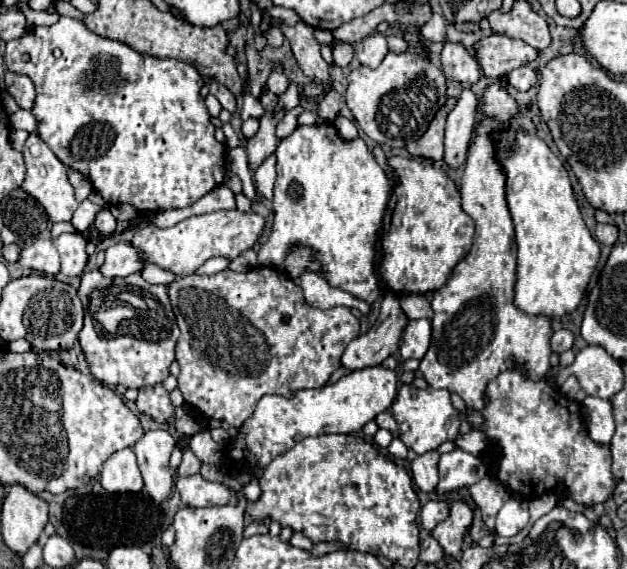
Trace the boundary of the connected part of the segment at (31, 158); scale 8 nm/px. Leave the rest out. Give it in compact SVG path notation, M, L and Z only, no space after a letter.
M31 133L29 139L25 141L23 147L23 157L25 157L25 165L27 165L27 173L25 173L25 181L21 185L21 189L25 193L29 193L31 197L35 197L43 209L47 211L51 223L61 223L61 221L71 221L75 209L79 207L79 203L75 201L73 195L73 187L67 181L67 167L55 157L55 153L41 141L41 137L37 133Z

